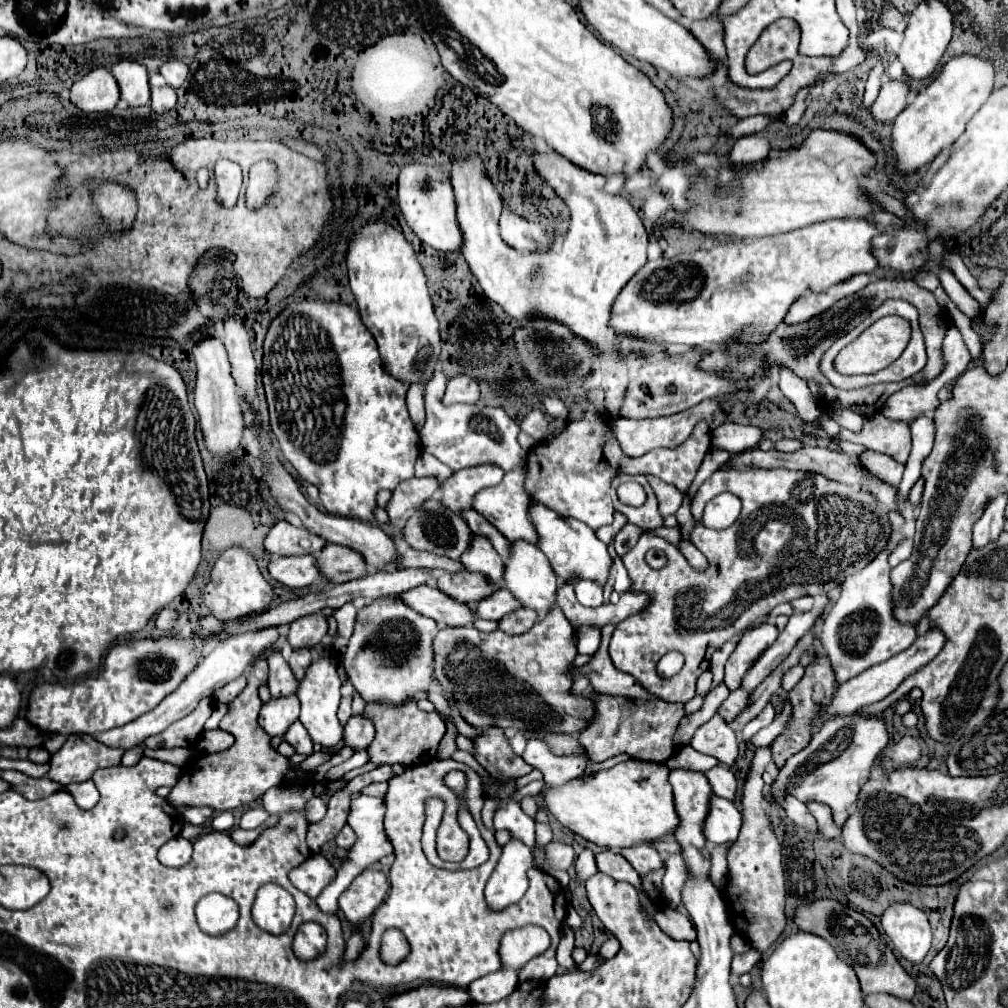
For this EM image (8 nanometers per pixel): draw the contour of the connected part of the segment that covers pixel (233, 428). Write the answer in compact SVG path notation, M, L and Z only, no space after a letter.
M218 337L204 339L194 347L194 359L196 359L196 367L198 367L194 405L198 411L204 445L216 457L232 455L240 449L240 443L244 439L242 435L246 431L246 423L244 423L244 403L242 403L242 397L238 395L236 383L230 375L230 361L228 361L226 349Z

